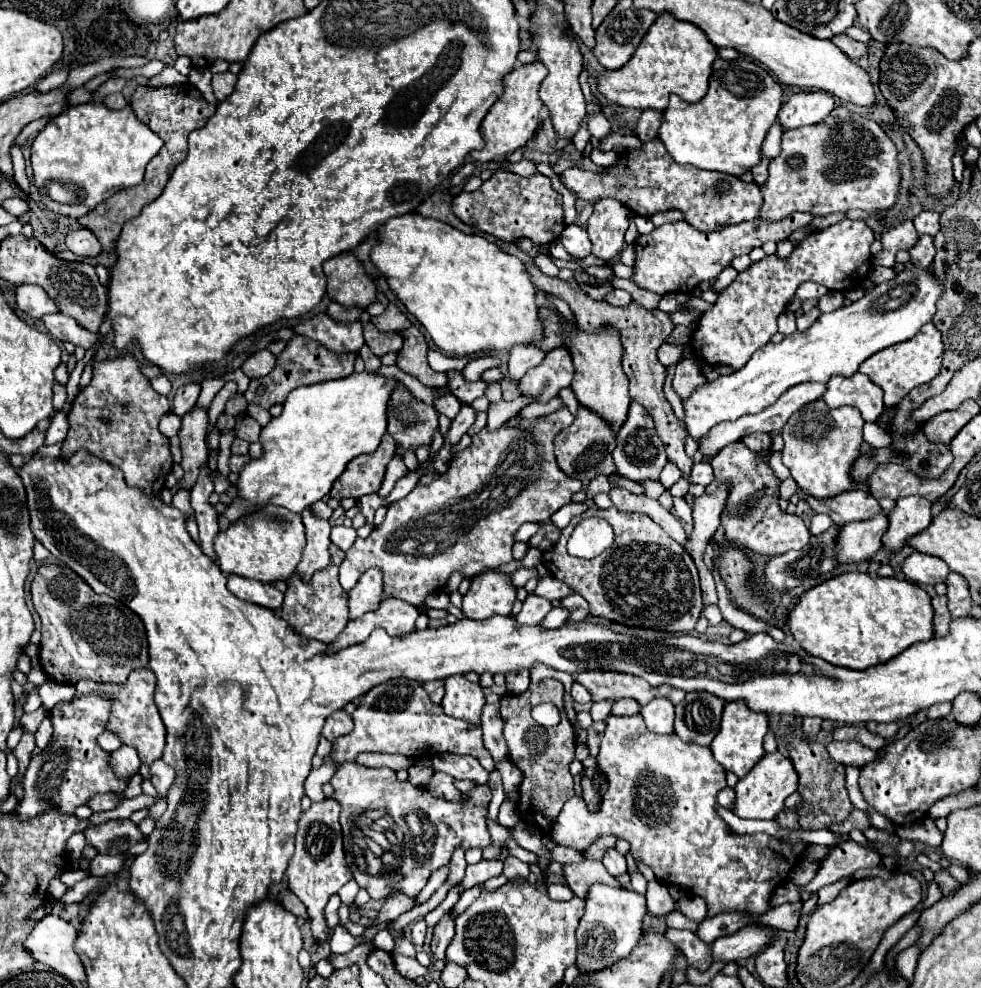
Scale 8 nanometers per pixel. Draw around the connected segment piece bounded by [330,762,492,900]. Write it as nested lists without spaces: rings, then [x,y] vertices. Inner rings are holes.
[[[346,762],[338,766],[338,772],[330,780],[334,794],[332,798],[340,804],[340,824],[344,832],[344,844],[346,844],[346,856],[350,870],[354,874],[354,880],[360,888],[364,888],[372,900],[386,900],[392,892],[402,892],[406,896],[416,896],[428,882],[430,874],[440,870],[450,862],[450,856],[456,848],[470,850],[470,848],[486,848],[492,838],[488,834],[486,826],[486,814],[490,804],[490,788],[488,784],[474,786],[472,790],[464,792],[462,802],[448,802],[444,798],[434,798],[426,788],[412,786],[408,780],[400,782],[396,778],[396,772],[392,768],[364,768],[356,762]],[[366,810],[386,810],[396,820],[400,836],[404,836],[404,848],[402,848],[402,862],[400,866],[390,874],[368,874],[360,870],[352,856],[352,846],[348,846],[350,840],[350,828],[352,820]]]

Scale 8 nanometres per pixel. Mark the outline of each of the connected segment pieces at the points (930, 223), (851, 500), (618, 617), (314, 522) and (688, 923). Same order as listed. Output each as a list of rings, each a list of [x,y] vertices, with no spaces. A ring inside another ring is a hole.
[[[920,212],[914,218],[914,226],[916,226],[918,234],[936,236],[938,230],[940,230],[940,214],[936,214],[936,212]]]
[[[866,490],[842,492],[838,496],[830,496],[824,500],[808,494],[806,502],[814,512],[828,514],[838,526],[844,526],[854,520],[868,520],[868,518],[876,516],[876,512],[882,510],[878,500]]]
[[[596,504],[590,506],[586,512],[570,520],[558,542],[544,552],[542,564],[554,578],[564,582],[588,602],[588,616],[606,618],[624,626],[688,634],[694,630],[694,624],[702,612],[700,582],[692,558],[684,554],[684,548],[674,542],[656,522],[638,512],[620,512],[614,506],[606,510],[598,508]],[[590,516],[604,518],[608,524],[612,524],[616,540],[594,560],[574,558],[566,552],[566,542],[574,526]]]
[[[306,508],[302,514],[302,522],[306,526],[306,546],[302,552],[302,560],[296,568],[296,572],[304,578],[310,580],[310,576],[322,568],[326,568],[326,564],[330,562],[328,556],[328,546],[330,542],[330,522],[322,520],[318,516],[312,514],[310,508]]]
[[[670,912],[668,918],[666,918],[666,926],[668,926],[668,928],[678,928],[678,930],[696,932],[696,930],[698,930],[698,924],[700,924],[700,922],[694,922],[694,920],[686,918],[682,912]]]

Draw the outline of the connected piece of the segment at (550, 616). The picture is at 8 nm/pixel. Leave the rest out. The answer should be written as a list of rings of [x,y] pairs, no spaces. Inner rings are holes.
[[[562,607],[553,608],[541,622],[541,626],[547,629],[556,629],[562,626],[568,618],[568,610]]]

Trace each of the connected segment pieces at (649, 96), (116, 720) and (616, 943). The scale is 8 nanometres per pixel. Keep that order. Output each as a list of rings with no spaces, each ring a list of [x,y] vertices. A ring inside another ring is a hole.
[[[660,14],[628,64],[618,70],[602,72],[596,80],[596,86],[610,104],[624,108],[664,110],[668,106],[670,94],[678,94],[682,100],[692,104],[698,102],[708,90],[708,76],[716,58],[716,48],[704,34],[698,32],[694,24],[680,22],[672,14]]]
[[[138,668],[132,670],[122,684],[108,684],[108,682],[94,682],[94,680],[84,680],[76,684],[78,694],[106,694],[112,700],[110,708],[110,718],[106,722],[106,730],[114,732],[122,744],[136,748],[140,760],[144,764],[152,764],[154,760],[160,758],[160,752],[164,750],[164,740],[166,740],[166,728],[162,724],[162,718],[158,714],[158,708],[154,704],[154,672],[150,668]]]
[[[592,884],[586,892],[586,908],[578,926],[578,968],[580,972],[596,972],[616,960],[628,956],[642,936],[642,918],[646,914],[644,896],[606,884]]]

